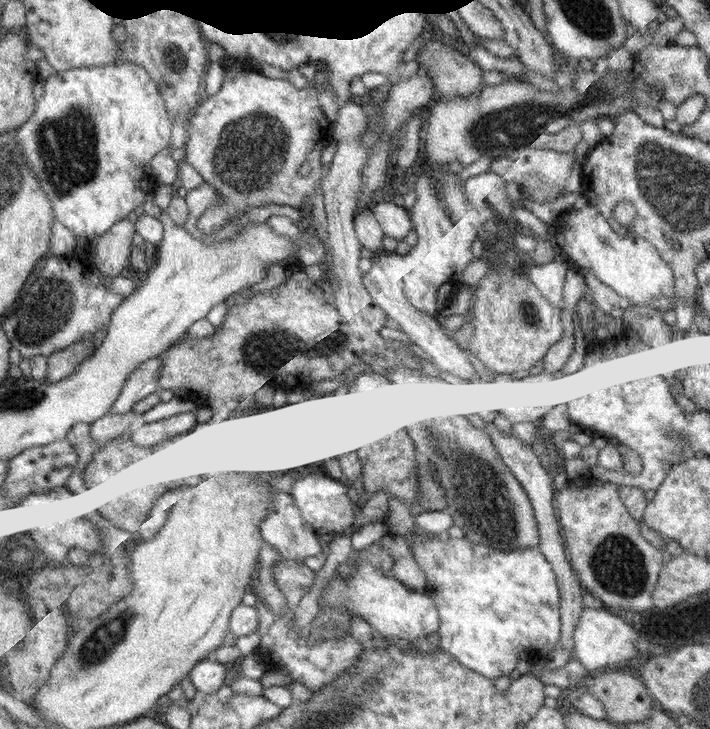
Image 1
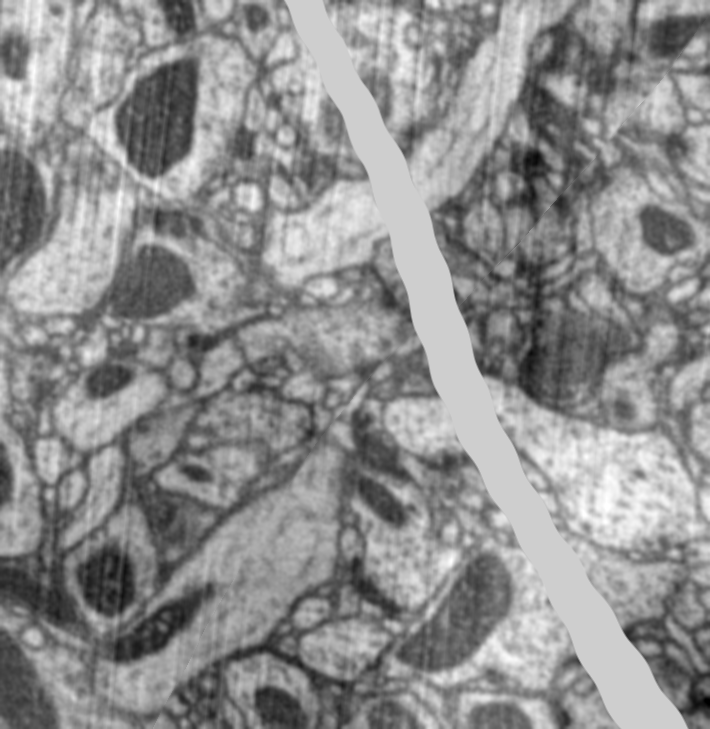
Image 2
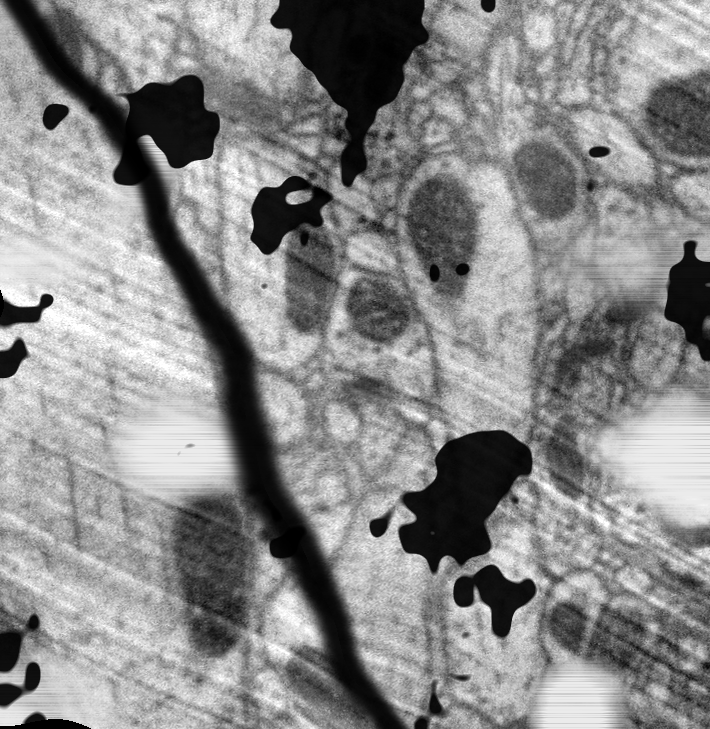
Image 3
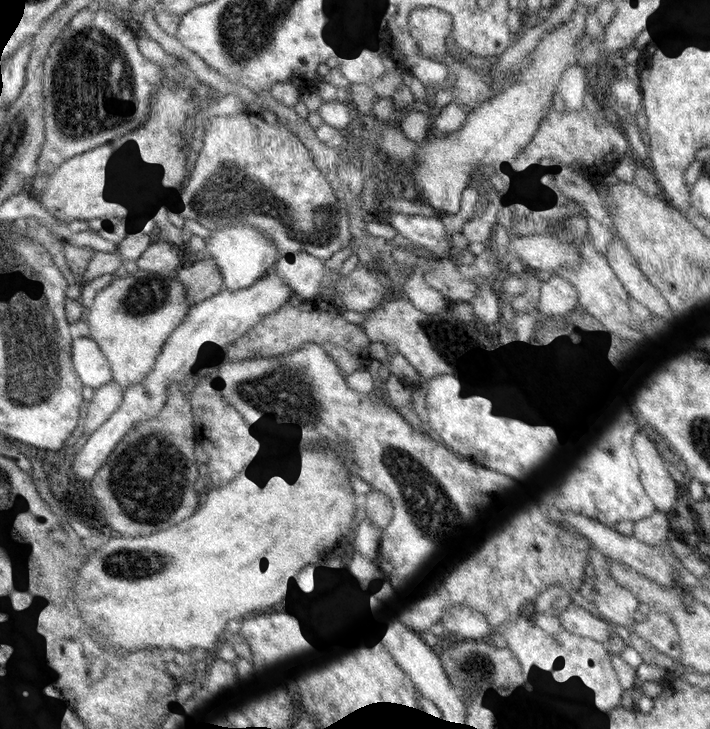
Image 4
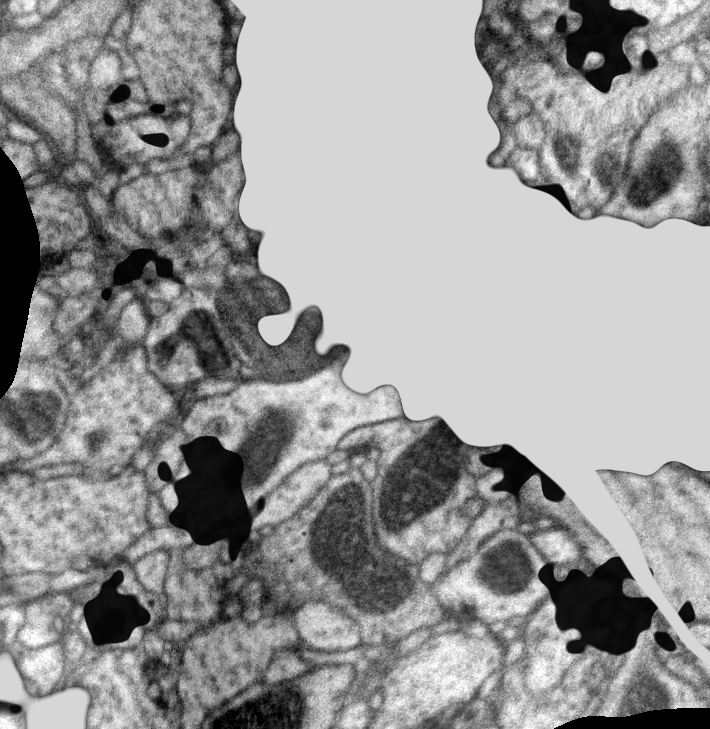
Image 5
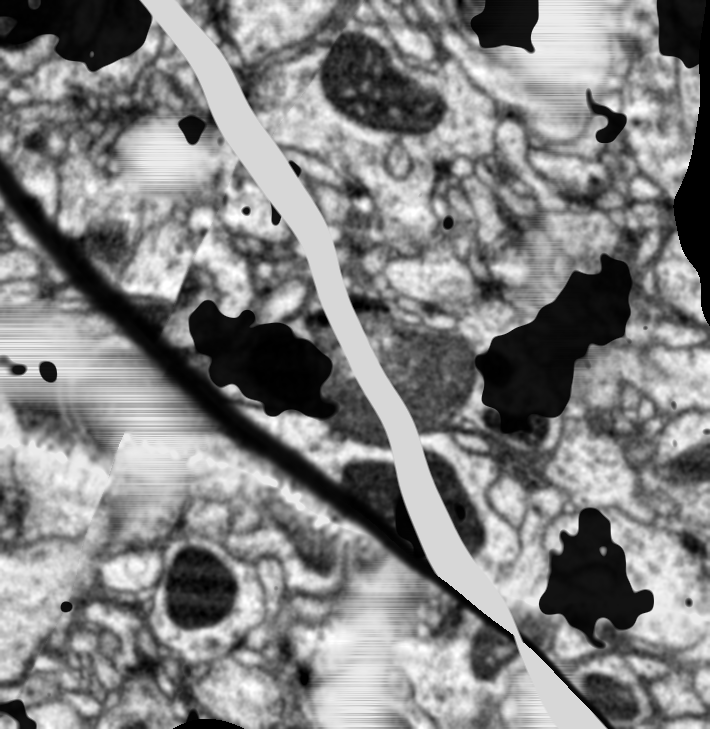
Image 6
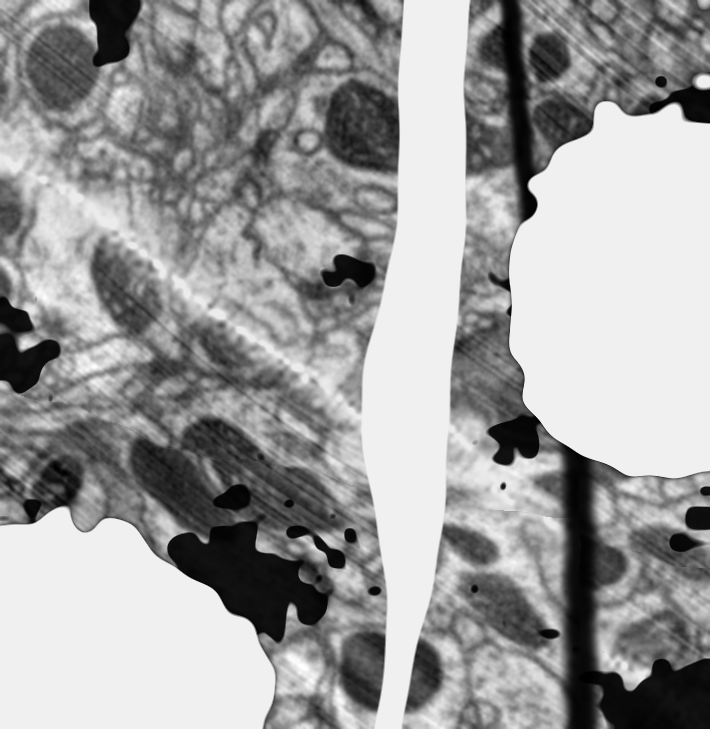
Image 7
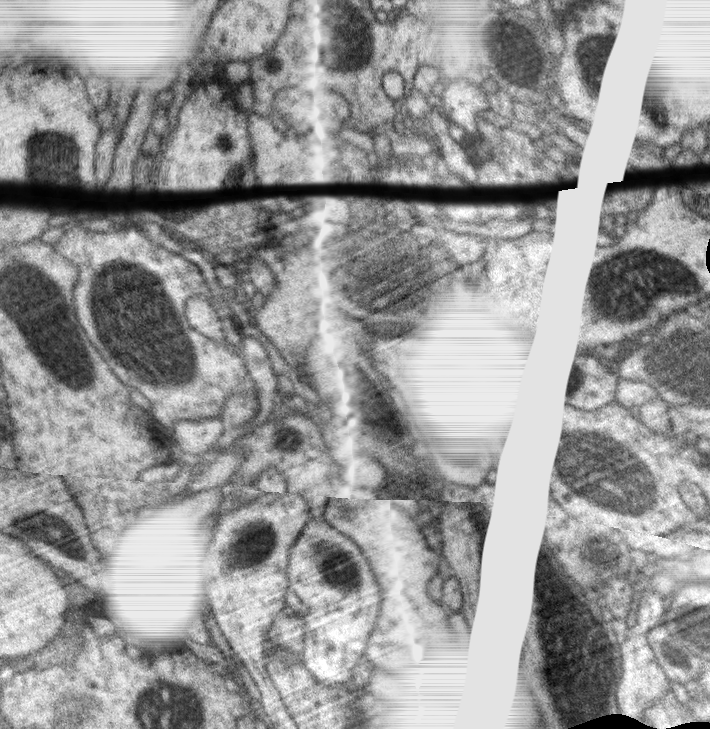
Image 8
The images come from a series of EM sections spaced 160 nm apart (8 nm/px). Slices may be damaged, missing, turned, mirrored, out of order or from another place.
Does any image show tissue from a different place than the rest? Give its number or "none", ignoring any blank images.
3

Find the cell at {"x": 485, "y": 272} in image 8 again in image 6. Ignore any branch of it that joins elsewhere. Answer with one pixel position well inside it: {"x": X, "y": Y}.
{"x": 705, "y": 379}

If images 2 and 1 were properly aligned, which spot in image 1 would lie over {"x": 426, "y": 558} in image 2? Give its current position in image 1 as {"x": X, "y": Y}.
{"x": 316, "y": 634}

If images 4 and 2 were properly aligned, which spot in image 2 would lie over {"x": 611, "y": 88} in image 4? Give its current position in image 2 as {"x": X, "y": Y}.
{"x": 555, "y": 103}

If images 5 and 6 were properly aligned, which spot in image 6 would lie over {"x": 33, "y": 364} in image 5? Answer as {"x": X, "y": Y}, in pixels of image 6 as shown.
{"x": 680, "y": 430}

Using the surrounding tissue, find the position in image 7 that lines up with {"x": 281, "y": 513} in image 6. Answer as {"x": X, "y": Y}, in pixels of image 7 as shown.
{"x": 470, "y": 600}

